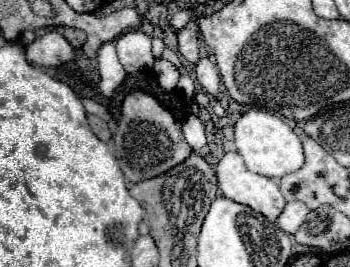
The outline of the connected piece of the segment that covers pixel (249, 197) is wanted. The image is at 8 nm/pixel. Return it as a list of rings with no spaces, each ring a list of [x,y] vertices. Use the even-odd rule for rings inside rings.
[[[230,151],[220,159],[216,165],[216,177],[226,199],[248,205],[270,221],[276,221],[286,205],[278,183],[270,177],[248,171],[236,151]]]

